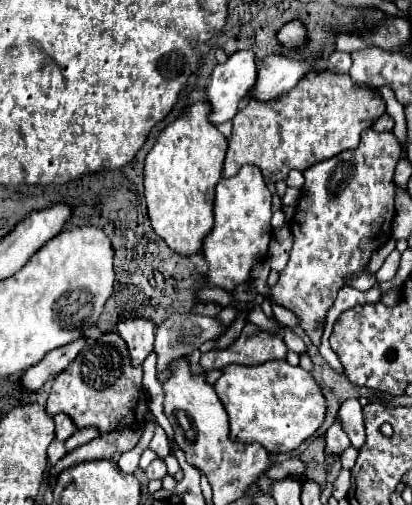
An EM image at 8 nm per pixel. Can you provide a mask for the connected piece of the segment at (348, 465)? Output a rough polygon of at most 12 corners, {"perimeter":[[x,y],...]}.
{"perimeter":[[353,445],[341,453],[343,469],[353,469],[359,449]]}

